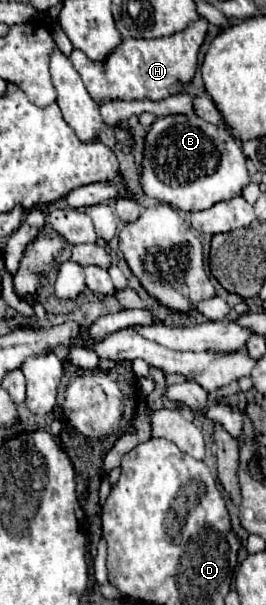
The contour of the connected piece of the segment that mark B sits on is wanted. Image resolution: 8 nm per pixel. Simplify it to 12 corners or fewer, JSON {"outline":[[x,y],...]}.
{"outline":[[197,115],[159,117],[143,191],[209,209],[249,183],[241,145]]}

